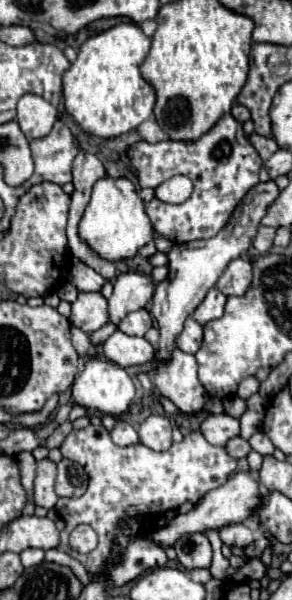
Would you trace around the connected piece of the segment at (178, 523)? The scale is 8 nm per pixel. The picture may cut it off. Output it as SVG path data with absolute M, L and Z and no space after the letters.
M240 471L240 473L234 473L222 487L218 489L212 489L208 491L198 503L196 507L186 513L186 515L178 515L174 521L170 521L166 527L162 529L156 529L152 533L152 539L162 545L162 547L168 547L168 545L174 545L182 535L188 535L188 533L196 533L196 531L204 531L204 529L220 529L228 523L242 523L246 521L248 517L254 515L254 511L260 507L262 503L262 489L260 489L260 481L256 481L250 471Z

